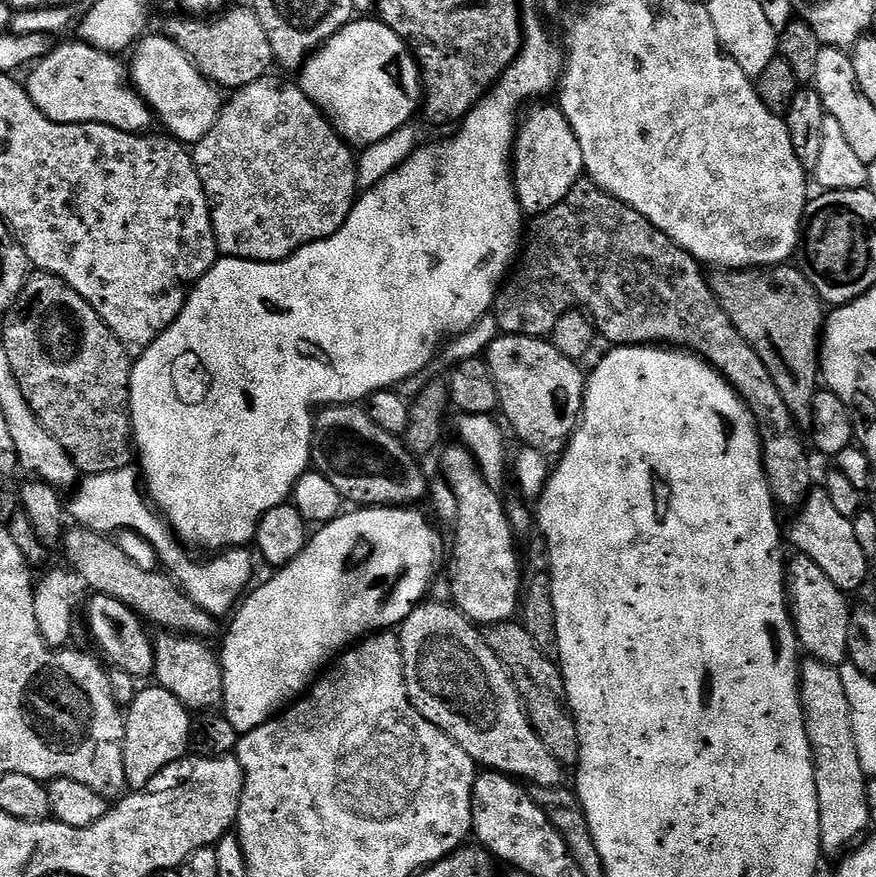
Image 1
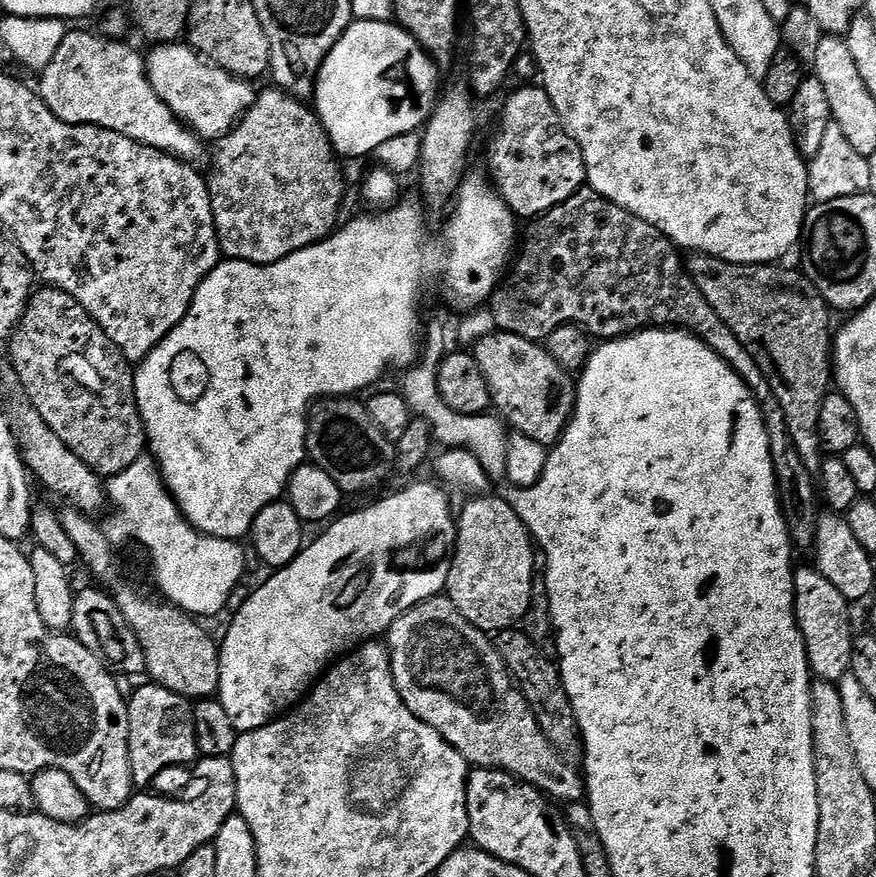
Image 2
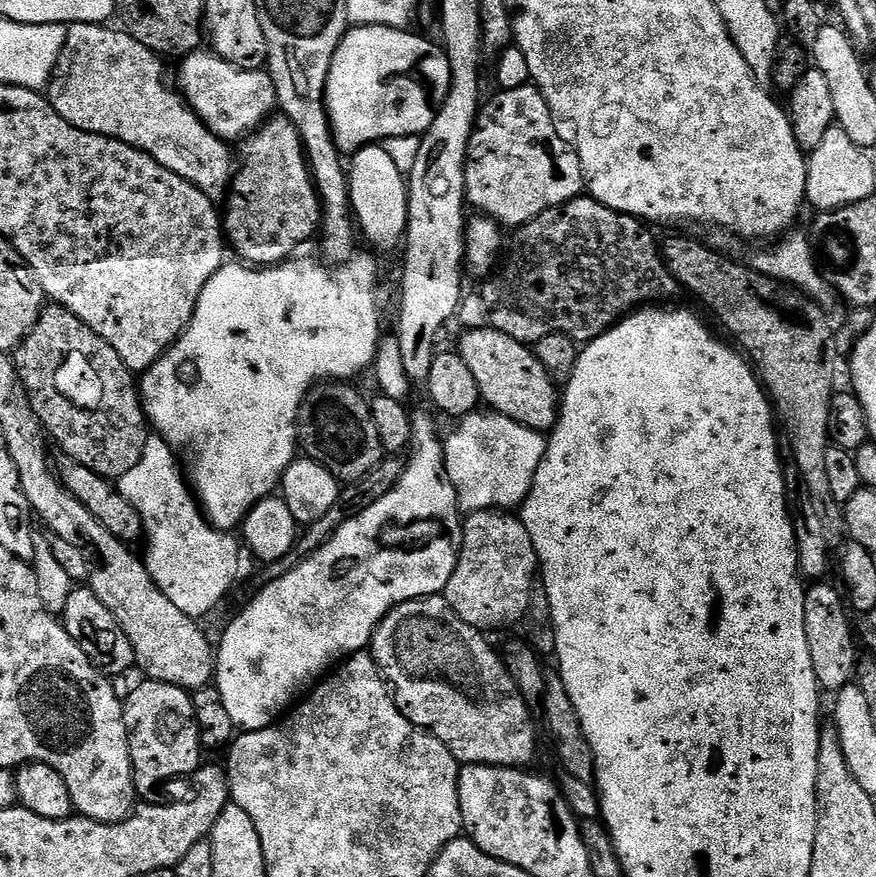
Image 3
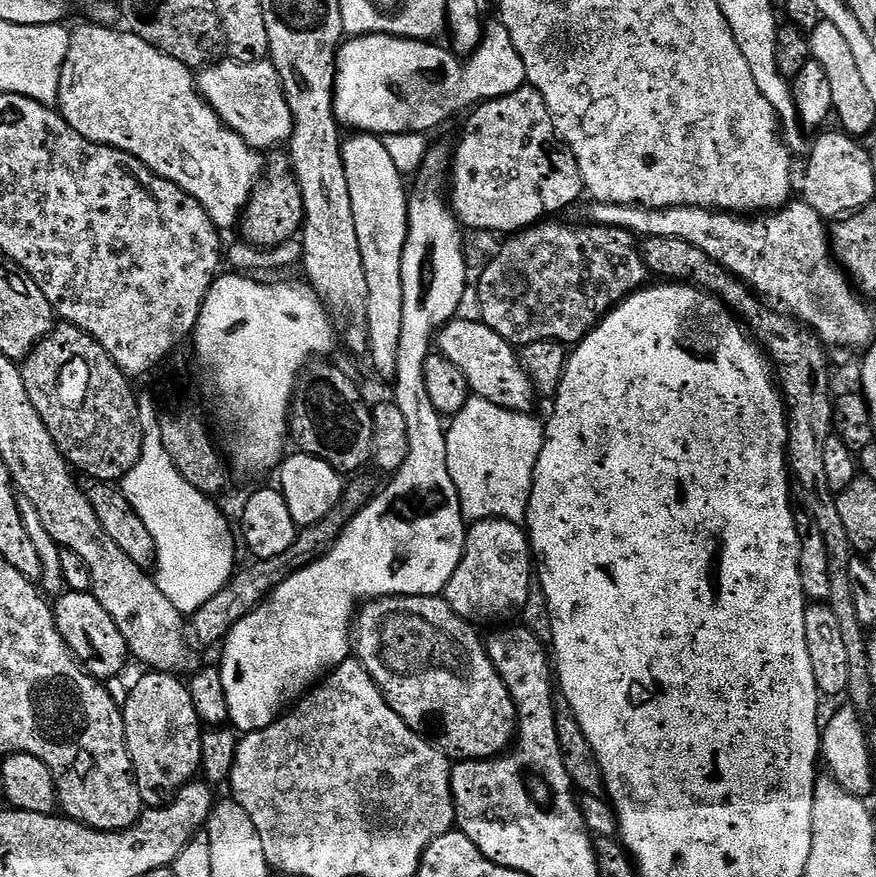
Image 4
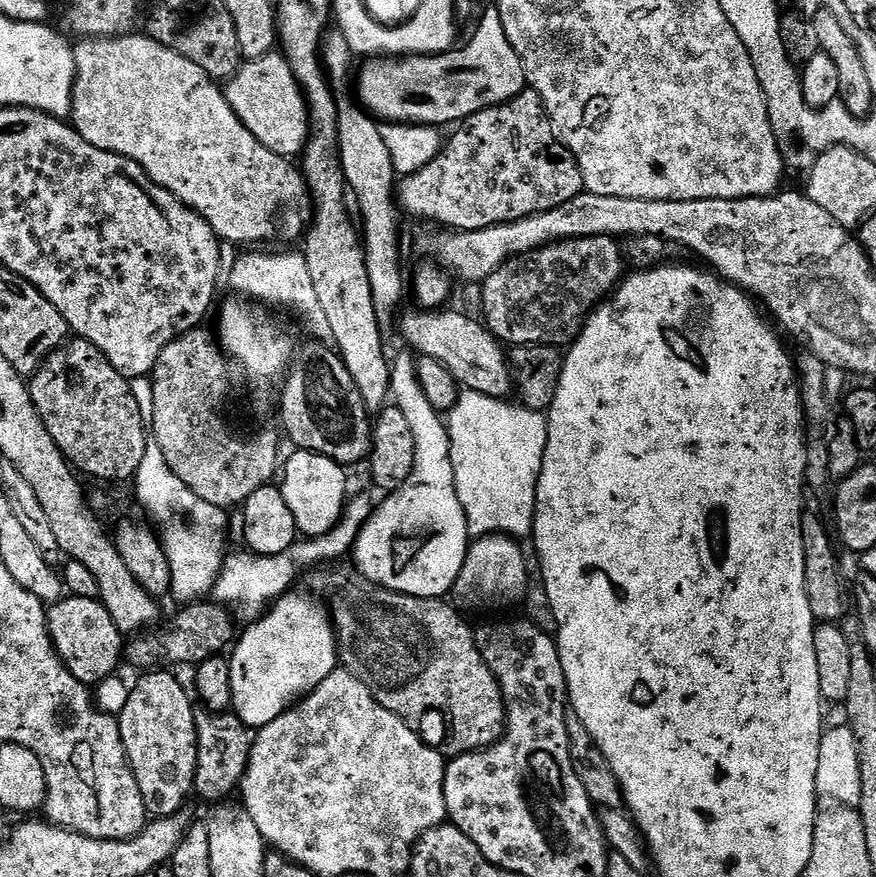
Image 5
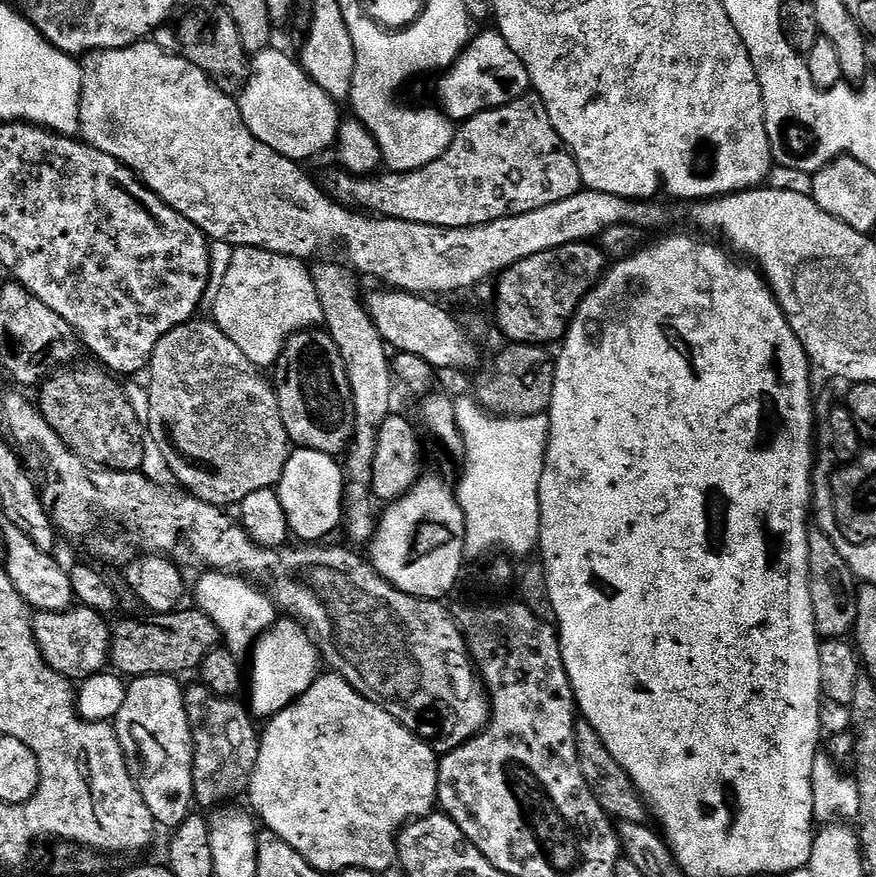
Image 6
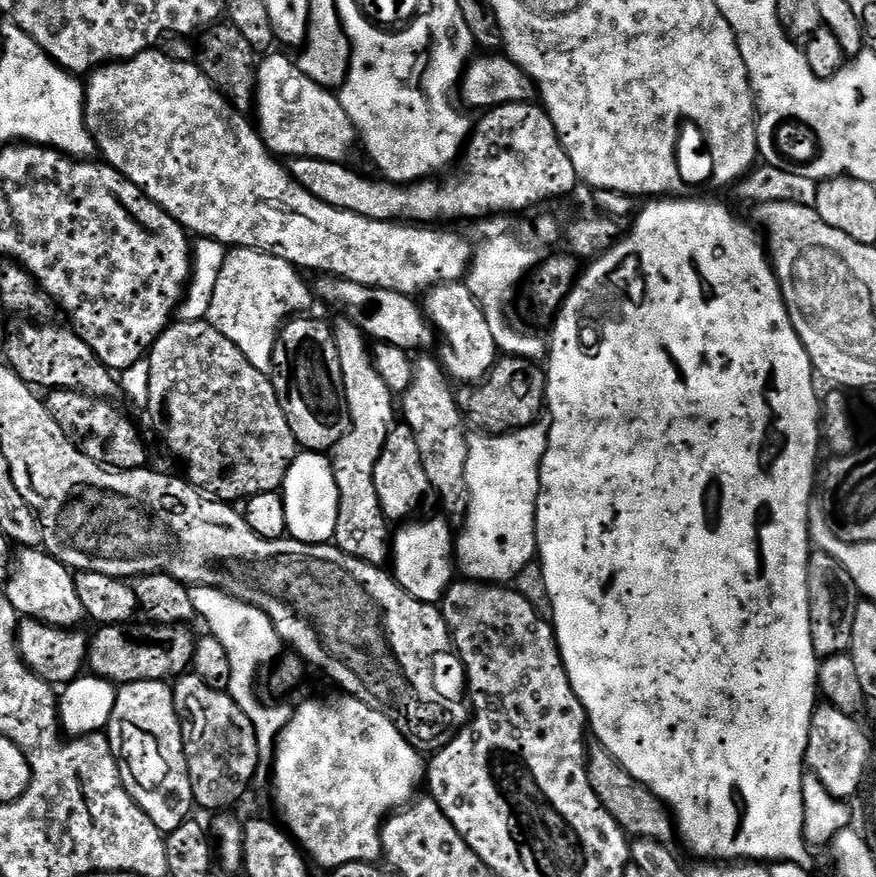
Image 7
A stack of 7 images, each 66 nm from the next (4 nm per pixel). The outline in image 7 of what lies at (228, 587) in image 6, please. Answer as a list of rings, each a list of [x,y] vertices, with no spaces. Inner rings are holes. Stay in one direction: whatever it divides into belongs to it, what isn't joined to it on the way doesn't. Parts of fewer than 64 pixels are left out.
[[[189,587],[190,602],[194,602],[194,610],[202,621],[207,631],[222,646],[226,646],[226,655],[230,658],[230,686],[227,693],[246,710],[246,718],[254,722],[254,734],[258,734],[258,746],[260,747],[261,761],[268,762],[273,759],[276,751],[276,739],[282,734],[286,722],[290,722],[293,709],[284,704],[263,704],[256,693],[256,675],[260,668],[275,665],[281,659],[282,641],[278,630],[274,630],[274,622],[258,606],[247,604],[244,600],[234,598],[223,592],[221,588]]]

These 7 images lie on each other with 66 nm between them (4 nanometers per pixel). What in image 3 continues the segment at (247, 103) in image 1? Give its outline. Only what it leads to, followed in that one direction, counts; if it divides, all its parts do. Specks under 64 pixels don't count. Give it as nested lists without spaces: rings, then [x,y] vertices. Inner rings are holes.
[[[284,115],[265,120],[242,147],[244,157],[239,157],[238,171],[226,196],[228,205],[222,208],[224,234],[241,261],[252,266],[275,266],[287,261],[295,248],[319,233],[320,196],[298,130]]]

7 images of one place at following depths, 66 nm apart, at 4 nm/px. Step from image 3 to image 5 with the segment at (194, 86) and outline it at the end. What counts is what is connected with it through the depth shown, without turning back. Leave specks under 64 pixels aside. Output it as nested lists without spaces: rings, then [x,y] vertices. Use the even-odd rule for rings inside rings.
[[[273,51],[257,60],[241,63],[231,80],[227,81],[226,95],[242,126],[246,126],[262,146],[285,158],[296,158],[303,153],[310,131],[307,100],[288,60],[281,53]]]

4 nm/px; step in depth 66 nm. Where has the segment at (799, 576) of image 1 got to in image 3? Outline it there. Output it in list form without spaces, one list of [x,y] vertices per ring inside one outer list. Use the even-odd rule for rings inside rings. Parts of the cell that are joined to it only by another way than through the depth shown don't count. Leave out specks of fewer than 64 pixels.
[[[813,583],[805,591],[806,642],[810,642],[810,662],[814,662],[816,681],[825,693],[835,694],[841,692],[847,684],[853,683],[858,663],[858,655],[856,656],[858,640],[854,635],[853,621],[852,624],[848,621],[849,609],[846,607],[841,589],[839,587],[836,589],[834,585],[828,583]]]

